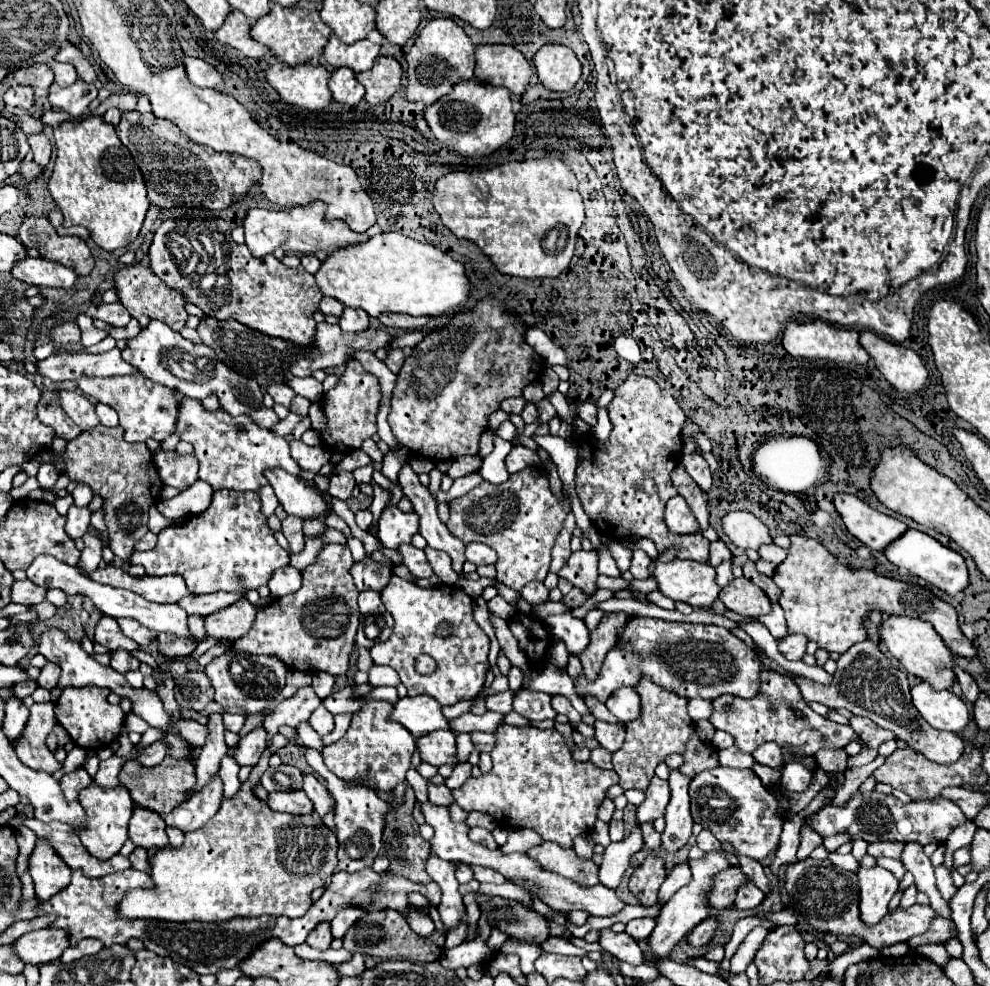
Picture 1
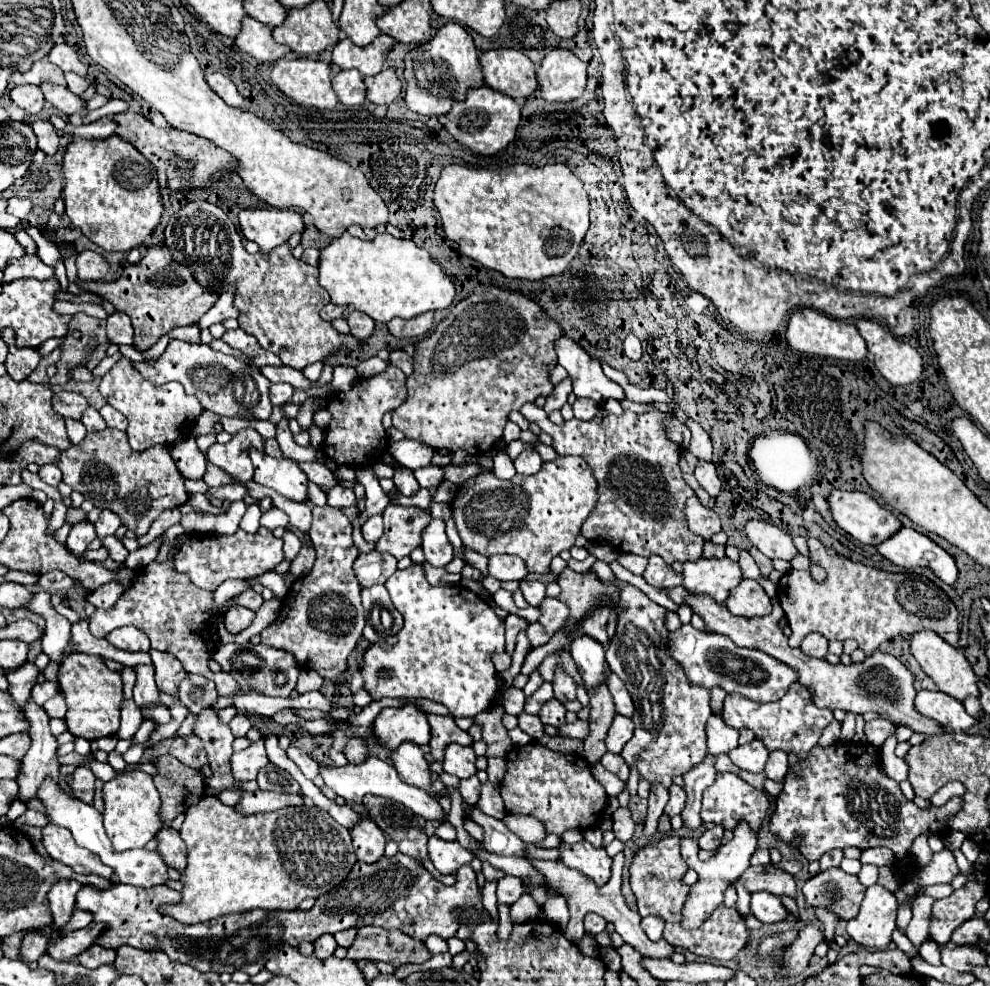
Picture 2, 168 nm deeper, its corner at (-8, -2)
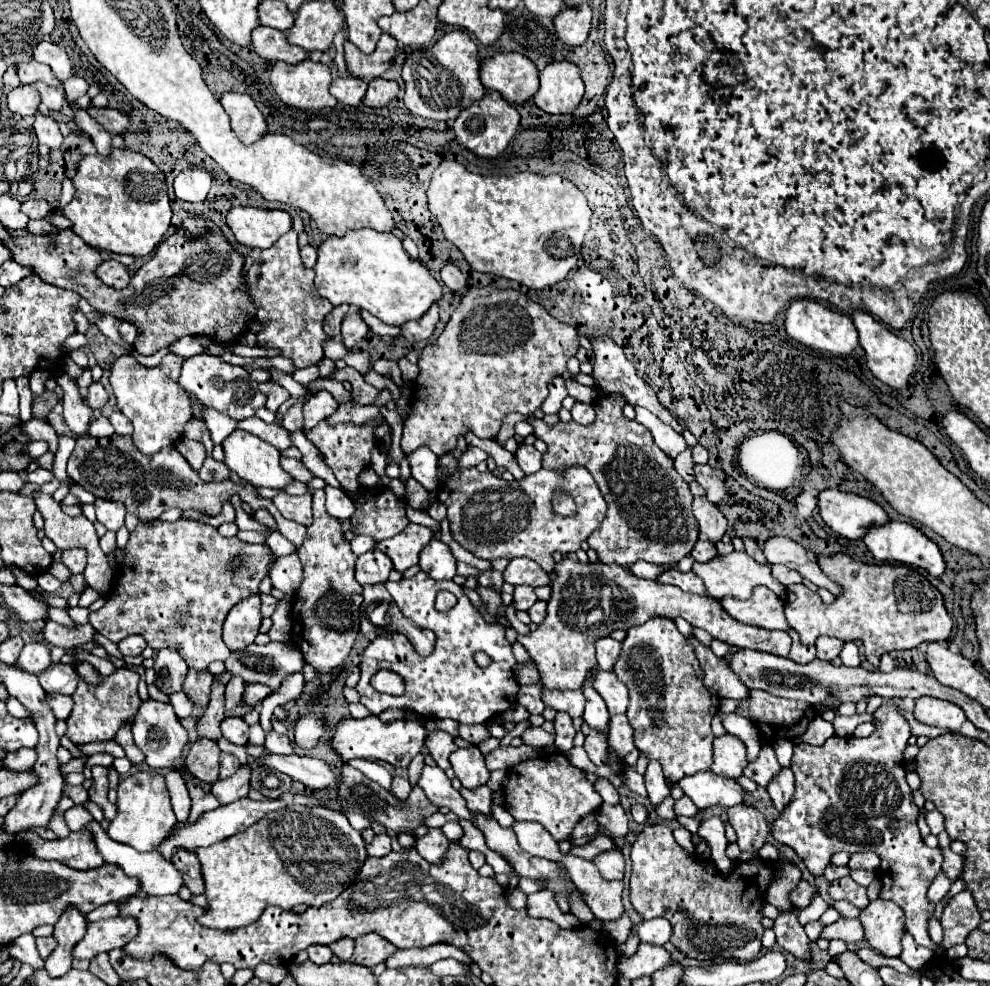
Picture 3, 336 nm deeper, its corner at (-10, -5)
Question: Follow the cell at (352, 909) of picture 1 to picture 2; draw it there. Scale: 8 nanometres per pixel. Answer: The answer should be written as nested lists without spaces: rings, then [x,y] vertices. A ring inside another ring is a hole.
[[[345,929],[345,931],[341,931],[341,933],[335,933],[333,937],[335,937],[335,941],[337,941],[339,947],[345,947],[345,949],[347,949],[347,947],[353,943],[355,933],[357,933],[357,929]]]

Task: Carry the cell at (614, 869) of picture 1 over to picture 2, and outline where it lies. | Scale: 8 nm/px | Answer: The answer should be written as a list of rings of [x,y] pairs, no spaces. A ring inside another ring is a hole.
[[[653,785],[651,791],[649,791],[649,813],[647,813],[647,819],[645,819],[645,835],[649,839],[655,837],[657,821],[663,815],[667,801],[669,801],[669,789],[663,787],[663,785]]]

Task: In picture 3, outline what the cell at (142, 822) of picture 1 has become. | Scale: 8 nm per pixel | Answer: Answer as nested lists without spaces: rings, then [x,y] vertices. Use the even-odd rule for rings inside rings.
[[[179,848],[175,852],[175,858],[171,858],[171,864],[181,872],[185,886],[191,890],[191,894],[203,894],[203,878],[201,878],[201,864],[195,856],[195,852],[187,852]]]

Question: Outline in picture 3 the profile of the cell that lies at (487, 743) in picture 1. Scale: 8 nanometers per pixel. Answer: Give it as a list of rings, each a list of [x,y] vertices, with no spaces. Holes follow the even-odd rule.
[[[461,724],[461,726],[459,726],[459,734],[461,734],[461,738],[465,738],[465,740],[471,742],[471,744],[479,744],[479,742],[491,738],[491,734],[489,734],[489,724],[475,724],[475,726]]]

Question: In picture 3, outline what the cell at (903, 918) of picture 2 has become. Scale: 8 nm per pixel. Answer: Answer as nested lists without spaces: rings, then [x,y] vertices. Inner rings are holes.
[[[909,932],[903,934],[901,946],[903,946],[903,952],[901,952],[899,958],[901,958],[907,966],[911,966],[911,968],[915,968],[915,970],[919,970],[919,968],[921,968],[925,962],[929,962],[931,956],[933,956],[927,948],[917,946],[915,940],[913,940],[913,936],[911,936]]]

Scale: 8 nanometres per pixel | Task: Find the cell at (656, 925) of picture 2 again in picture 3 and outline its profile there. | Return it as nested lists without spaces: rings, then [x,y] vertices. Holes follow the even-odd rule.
[[[665,918],[643,920],[643,922],[631,926],[631,934],[639,936],[641,942],[647,942],[653,946],[663,946],[671,938],[671,924]]]

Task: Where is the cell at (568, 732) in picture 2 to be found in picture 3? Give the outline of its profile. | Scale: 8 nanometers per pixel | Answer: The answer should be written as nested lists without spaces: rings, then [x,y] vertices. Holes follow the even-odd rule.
[[[527,728],[521,734],[525,744],[533,744],[533,746],[551,746],[555,742],[555,734],[545,732],[543,728]]]

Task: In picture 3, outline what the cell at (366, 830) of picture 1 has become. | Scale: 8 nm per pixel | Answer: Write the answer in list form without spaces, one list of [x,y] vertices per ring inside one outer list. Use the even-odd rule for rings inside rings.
[[[377,834],[377,836],[373,836],[371,844],[367,844],[367,856],[381,858],[381,856],[387,856],[389,852],[391,852],[391,838],[389,838],[389,834]]]

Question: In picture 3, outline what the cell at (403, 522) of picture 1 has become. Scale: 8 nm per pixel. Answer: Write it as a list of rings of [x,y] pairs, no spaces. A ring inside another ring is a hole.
[[[407,524],[407,528],[399,532],[399,536],[377,542],[377,548],[391,558],[395,570],[405,572],[407,568],[417,564],[419,552],[429,544],[431,538],[431,528],[421,524]]]

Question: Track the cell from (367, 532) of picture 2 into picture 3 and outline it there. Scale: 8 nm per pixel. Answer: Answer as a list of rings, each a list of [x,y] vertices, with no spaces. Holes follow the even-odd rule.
[[[355,536],[353,540],[351,540],[351,550],[359,556],[359,554],[363,554],[363,552],[369,552],[369,550],[373,550],[375,548],[375,540],[371,540],[369,536]]]

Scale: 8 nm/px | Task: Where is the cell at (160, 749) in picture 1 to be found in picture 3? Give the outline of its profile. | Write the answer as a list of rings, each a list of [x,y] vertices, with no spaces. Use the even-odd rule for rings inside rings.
[[[199,738],[189,746],[185,756],[187,770],[203,782],[215,782],[219,776],[219,746],[209,738]]]

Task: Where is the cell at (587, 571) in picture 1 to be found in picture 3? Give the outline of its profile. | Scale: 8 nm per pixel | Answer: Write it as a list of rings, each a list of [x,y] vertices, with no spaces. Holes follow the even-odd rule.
[[[605,636],[605,638],[599,638],[597,644],[597,664],[601,670],[611,670],[617,656],[619,656],[619,648],[621,648],[621,642],[617,640],[611,640],[611,636]]]

